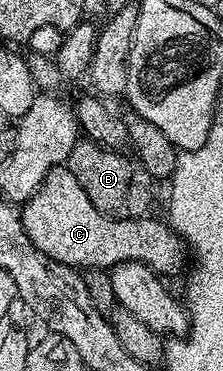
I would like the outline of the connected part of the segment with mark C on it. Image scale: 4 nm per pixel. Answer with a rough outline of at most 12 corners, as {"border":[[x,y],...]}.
{"border":[[69,166],[21,204],[28,241],[57,263],[187,270],[169,222],[114,219]]}

